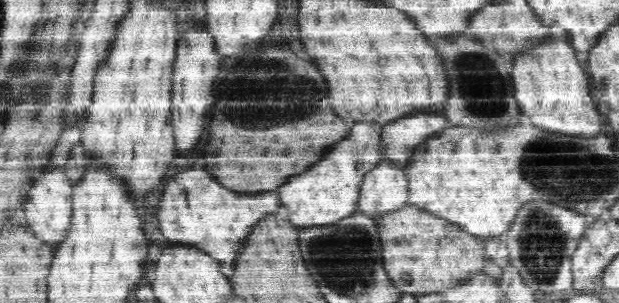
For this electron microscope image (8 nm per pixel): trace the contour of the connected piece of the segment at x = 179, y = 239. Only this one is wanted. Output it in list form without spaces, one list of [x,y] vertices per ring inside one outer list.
[[[197,168],[177,174],[161,200],[159,226],[167,240],[199,248],[223,264],[233,266],[239,252],[245,248],[245,238],[253,232],[255,224],[281,208],[277,192],[265,194],[237,194],[221,186],[209,172]]]

